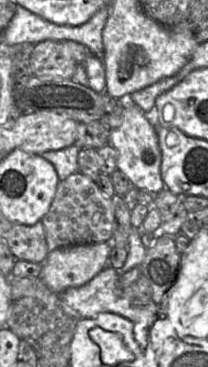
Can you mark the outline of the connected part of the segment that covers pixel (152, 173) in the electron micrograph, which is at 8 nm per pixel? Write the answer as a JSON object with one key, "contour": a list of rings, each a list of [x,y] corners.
{"contour":[[[130,95],[119,99],[124,105],[122,122],[111,129],[109,135],[109,144],[117,151],[117,169],[127,176],[133,187],[155,195],[165,188],[160,173],[162,155],[155,127],[148,121],[145,113],[132,102]]]}

